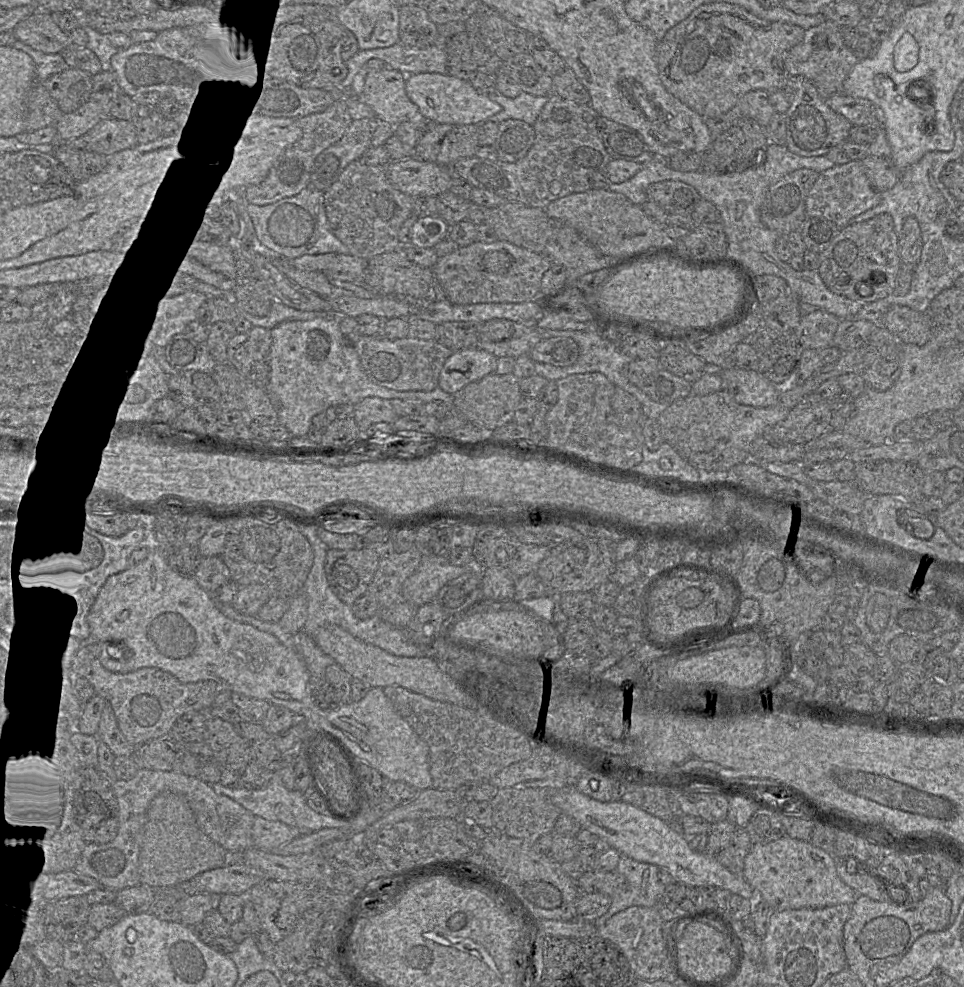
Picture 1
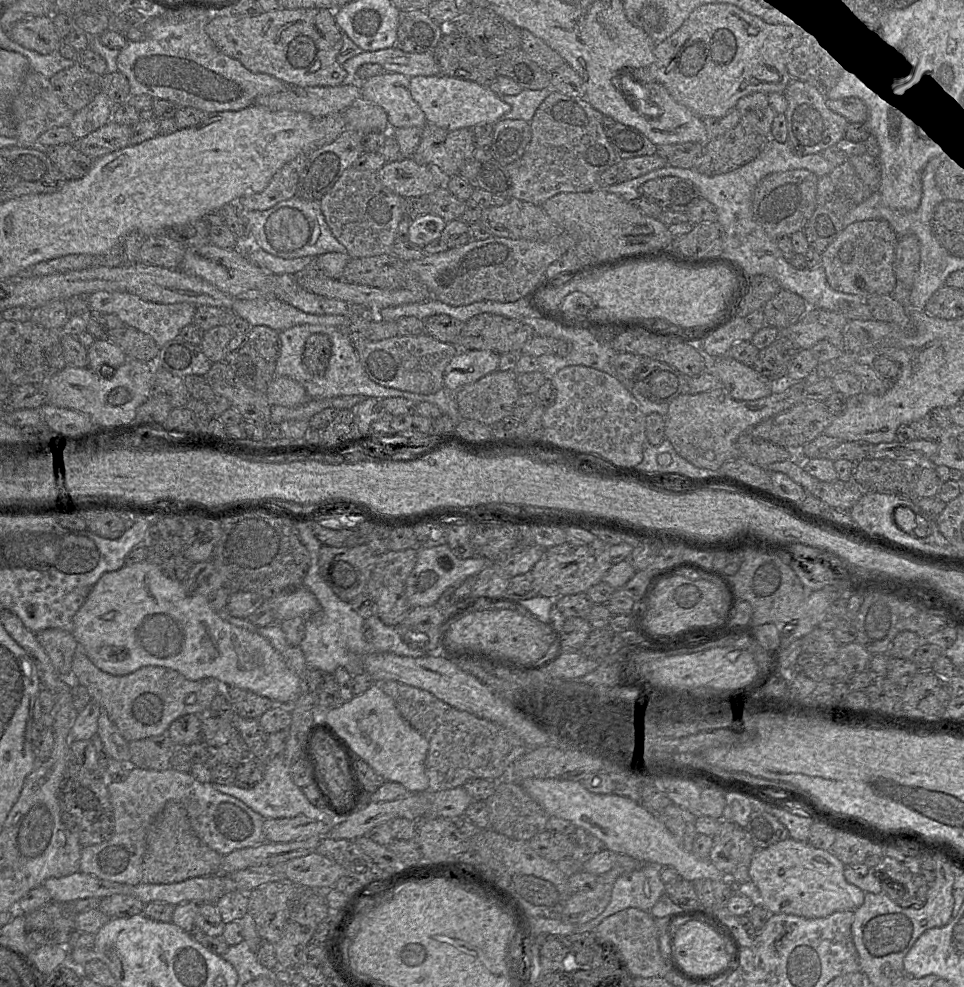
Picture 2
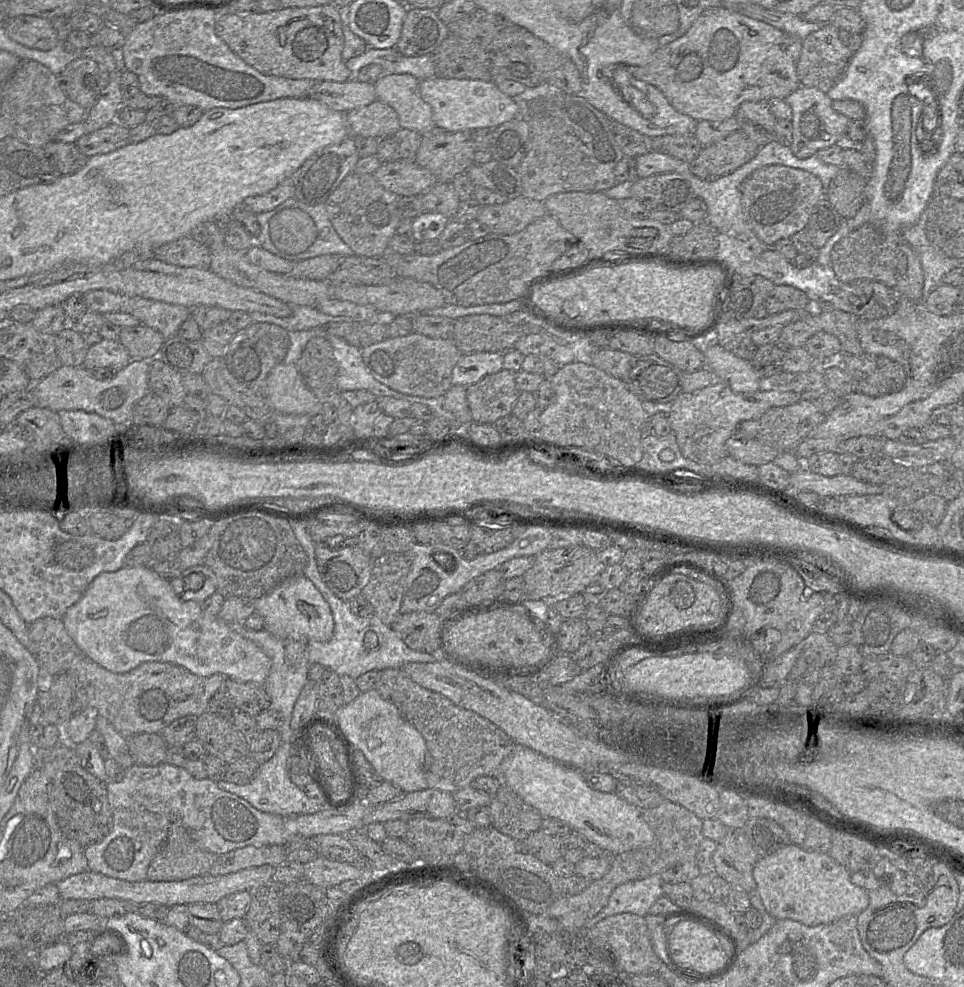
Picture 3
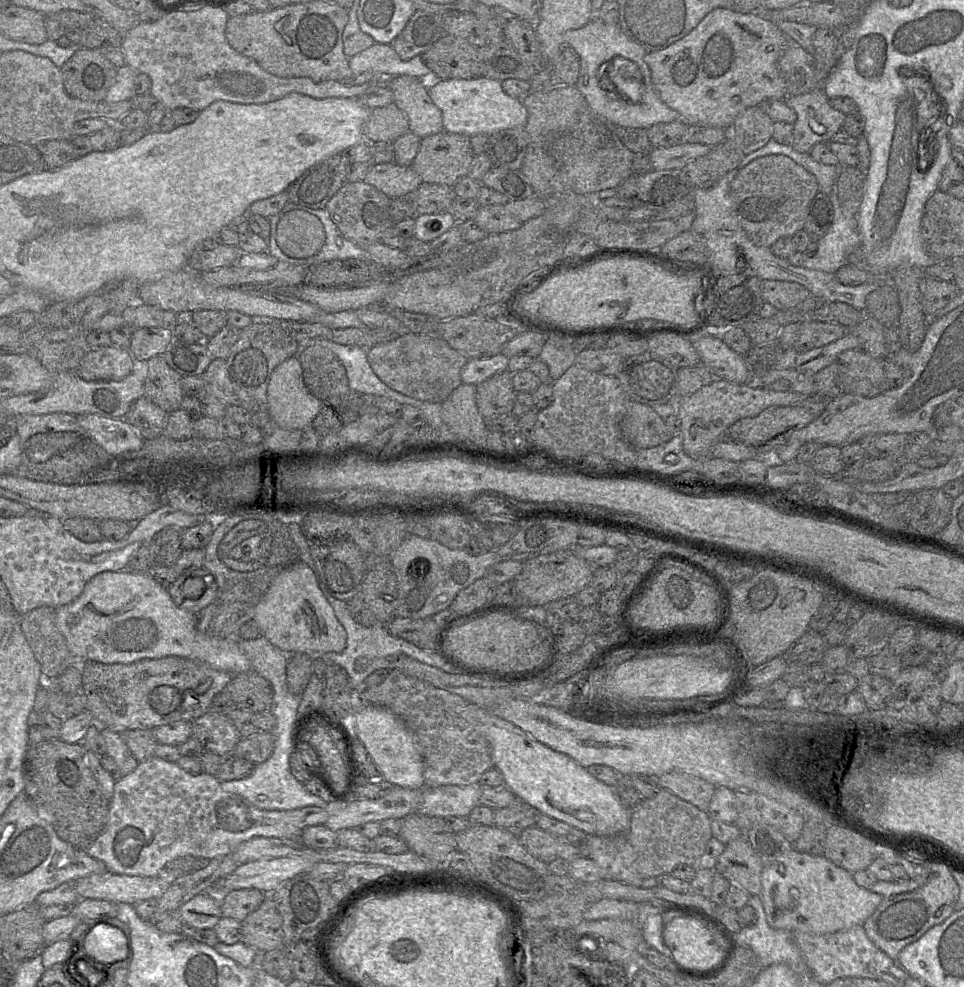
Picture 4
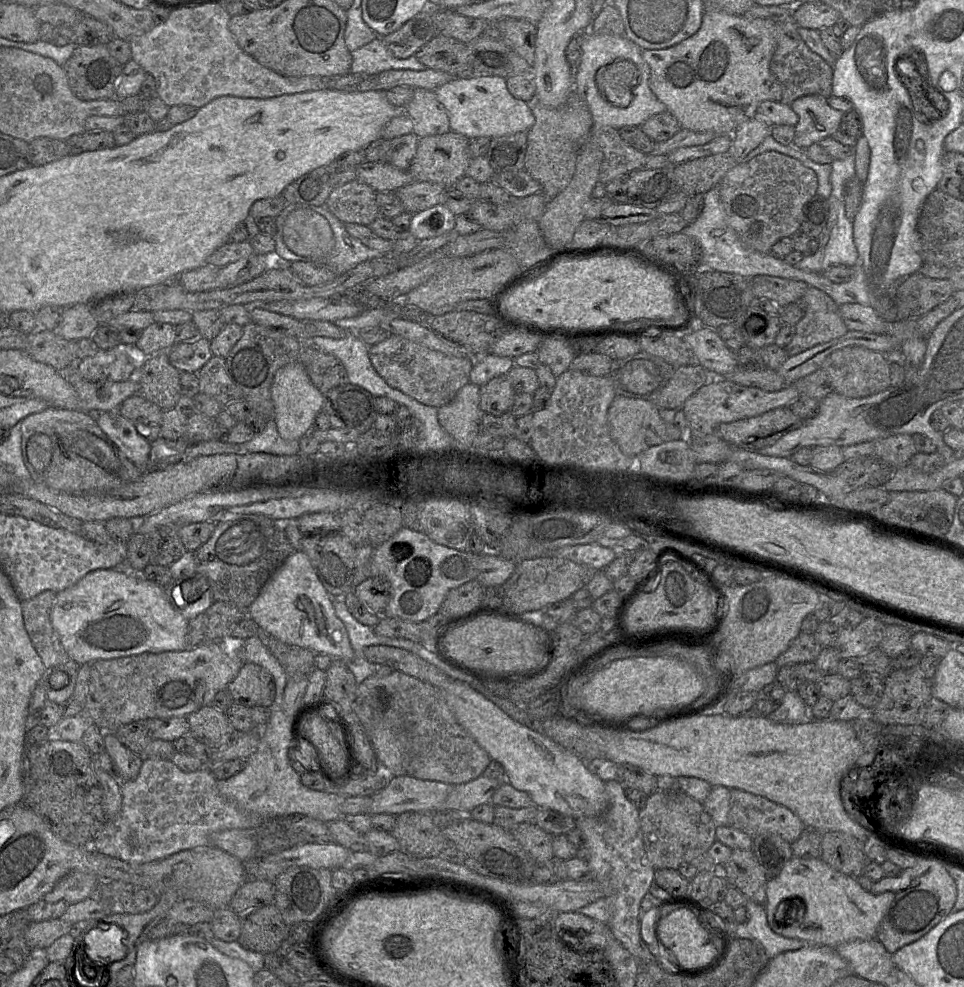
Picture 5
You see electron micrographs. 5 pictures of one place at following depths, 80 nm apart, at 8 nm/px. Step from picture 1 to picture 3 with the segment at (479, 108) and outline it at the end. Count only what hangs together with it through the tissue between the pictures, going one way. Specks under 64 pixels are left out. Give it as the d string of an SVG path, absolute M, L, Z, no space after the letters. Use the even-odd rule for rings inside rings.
M433 77L420 80L419 91L422 99L432 108L435 127L450 132L494 129L518 117L517 104L511 97L502 93L493 81Z

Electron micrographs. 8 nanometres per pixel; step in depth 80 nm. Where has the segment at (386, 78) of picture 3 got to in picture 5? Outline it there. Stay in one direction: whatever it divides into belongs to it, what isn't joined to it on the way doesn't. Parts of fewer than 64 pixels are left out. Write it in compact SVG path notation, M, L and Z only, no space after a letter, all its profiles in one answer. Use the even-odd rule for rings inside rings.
M414 88L404 112L413 122L413 133L418 138L445 134L450 130L449 115L433 90Z

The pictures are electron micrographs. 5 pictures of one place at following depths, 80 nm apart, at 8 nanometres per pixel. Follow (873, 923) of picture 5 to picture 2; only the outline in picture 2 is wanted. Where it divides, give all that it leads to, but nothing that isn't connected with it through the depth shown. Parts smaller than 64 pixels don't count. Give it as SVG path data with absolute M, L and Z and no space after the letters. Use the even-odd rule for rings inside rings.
M788 838L756 850L749 866L748 890L771 914L824 918L838 911L854 912L864 903L865 893L846 881L844 868L831 851Z

